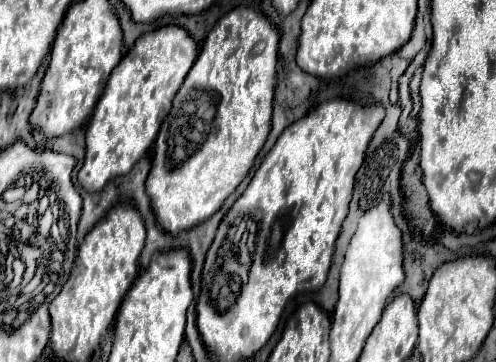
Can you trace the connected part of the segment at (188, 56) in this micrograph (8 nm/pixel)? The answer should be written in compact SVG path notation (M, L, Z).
M162 26L136 40L110 74L86 130L86 160L78 174L128 174L146 156L172 100L198 56L198 46L182 26Z

